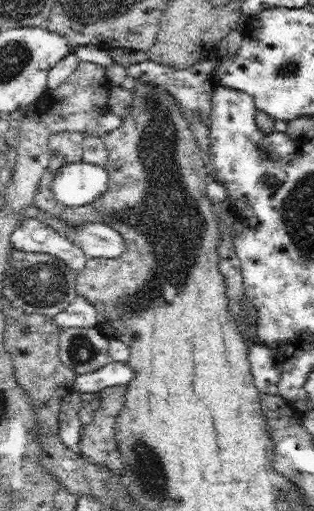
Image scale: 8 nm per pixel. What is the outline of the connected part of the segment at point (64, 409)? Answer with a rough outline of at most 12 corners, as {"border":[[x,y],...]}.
{"border":[[73,392],[61,402],[61,440],[80,452],[81,394]]}

